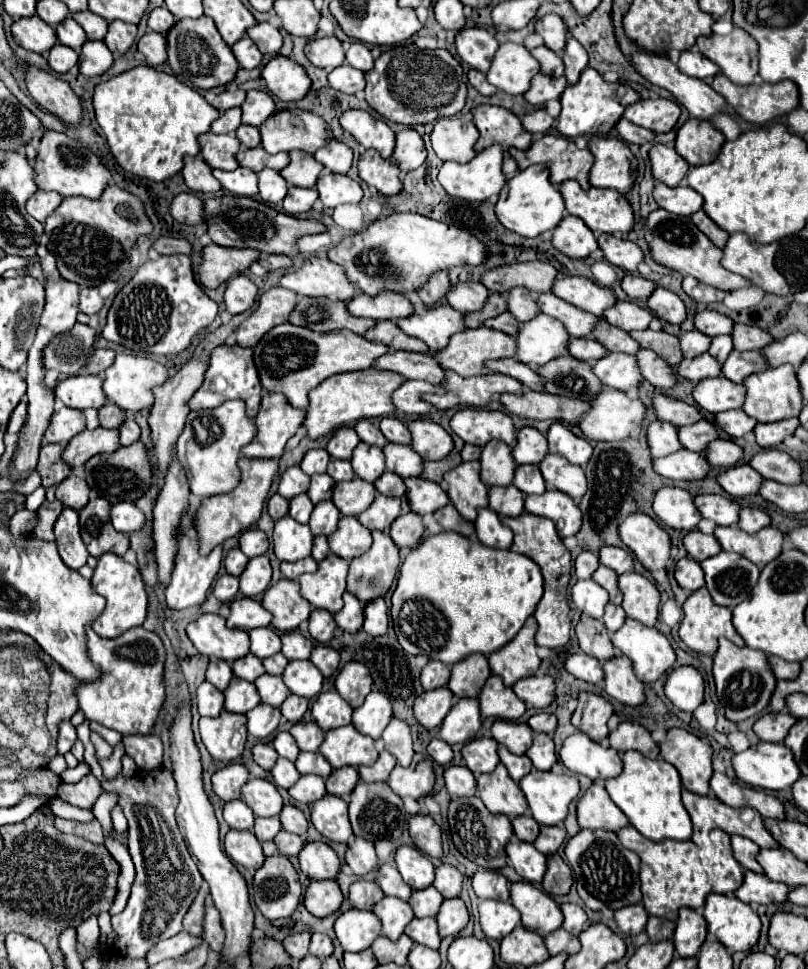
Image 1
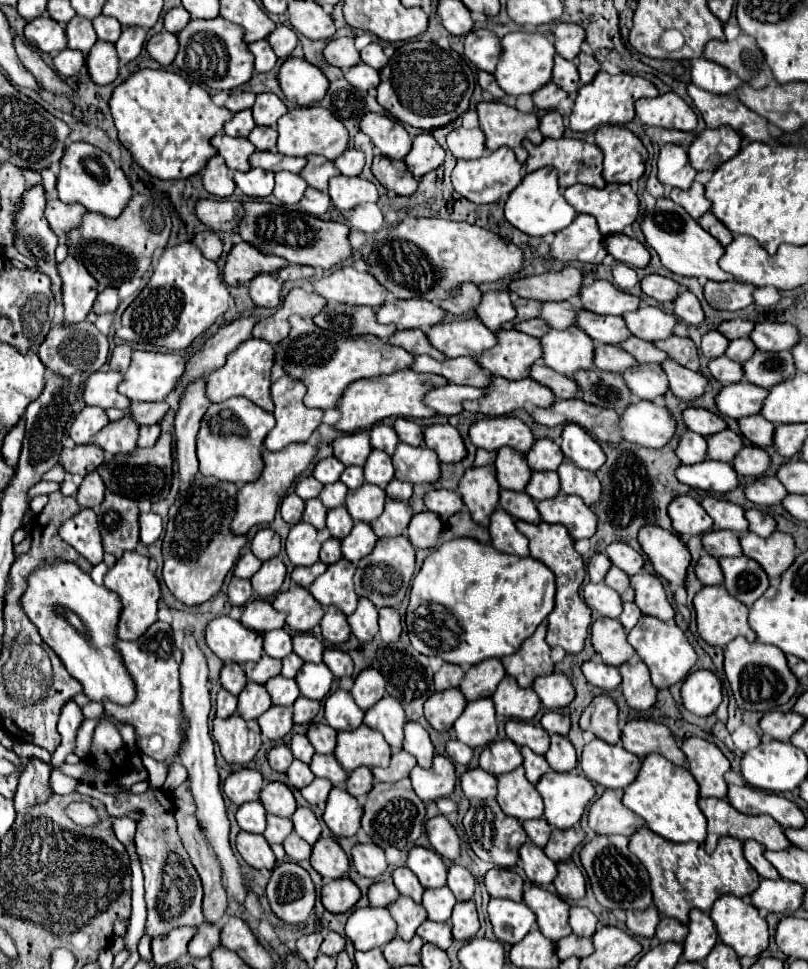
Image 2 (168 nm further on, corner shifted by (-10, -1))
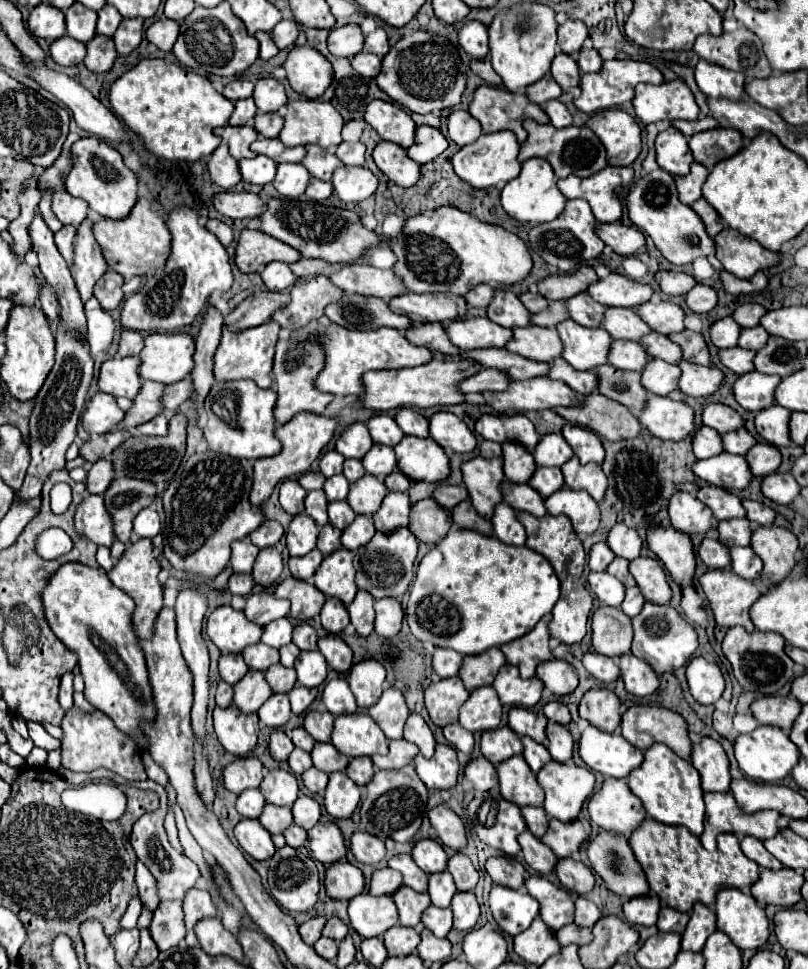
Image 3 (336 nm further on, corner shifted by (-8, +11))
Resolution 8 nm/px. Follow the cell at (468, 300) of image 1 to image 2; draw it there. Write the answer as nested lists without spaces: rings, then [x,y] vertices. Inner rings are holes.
[[[485,292],[479,308],[475,308],[475,314],[491,332],[497,332],[503,322],[515,318],[509,292]]]

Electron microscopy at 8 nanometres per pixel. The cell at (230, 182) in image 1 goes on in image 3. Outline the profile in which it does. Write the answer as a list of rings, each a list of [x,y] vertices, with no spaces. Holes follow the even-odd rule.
[[[255,156],[251,160],[241,160],[239,168],[241,168],[243,180],[263,186],[263,184],[273,182],[277,164],[271,158],[267,158],[267,156]]]

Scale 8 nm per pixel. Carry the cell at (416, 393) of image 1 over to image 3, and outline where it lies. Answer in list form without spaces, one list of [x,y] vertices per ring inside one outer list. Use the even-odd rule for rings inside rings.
[[[485,368],[479,374],[463,380],[459,384],[463,394],[469,392],[499,392],[509,386],[509,376],[505,372],[497,372],[497,368]]]

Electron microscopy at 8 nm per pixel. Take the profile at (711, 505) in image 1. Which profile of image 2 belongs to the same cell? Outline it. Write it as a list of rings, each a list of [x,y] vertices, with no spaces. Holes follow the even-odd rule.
[[[705,496],[705,500],[701,502],[705,512],[713,518],[713,528],[715,530],[733,530],[733,532],[745,532],[747,530],[747,520],[745,520],[745,512],[741,506],[727,502],[727,500],[719,500],[713,496]]]

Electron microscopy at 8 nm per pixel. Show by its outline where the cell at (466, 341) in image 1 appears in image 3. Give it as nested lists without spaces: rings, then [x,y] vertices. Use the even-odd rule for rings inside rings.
[[[531,324],[525,328],[515,328],[513,338],[505,348],[537,362],[549,362],[561,356],[563,344],[555,328],[541,328]]]

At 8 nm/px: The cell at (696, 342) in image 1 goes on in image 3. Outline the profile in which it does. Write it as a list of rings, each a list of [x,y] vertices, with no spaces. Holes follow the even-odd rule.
[[[731,316],[717,320],[711,326],[711,342],[717,348],[735,348],[739,334],[741,334],[741,326]]]

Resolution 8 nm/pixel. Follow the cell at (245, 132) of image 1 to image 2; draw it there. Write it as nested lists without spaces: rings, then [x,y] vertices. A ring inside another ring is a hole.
[[[255,126],[249,134],[249,140],[253,142],[253,146],[257,150],[275,150],[275,142],[277,142],[277,132],[273,128],[263,128],[263,126]]]

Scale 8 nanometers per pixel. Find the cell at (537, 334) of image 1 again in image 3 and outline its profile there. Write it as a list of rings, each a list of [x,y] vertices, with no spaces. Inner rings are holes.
[[[565,320],[557,326],[557,332],[565,346],[563,358],[575,370],[595,370],[607,364],[613,338],[603,328],[585,328],[573,320]]]

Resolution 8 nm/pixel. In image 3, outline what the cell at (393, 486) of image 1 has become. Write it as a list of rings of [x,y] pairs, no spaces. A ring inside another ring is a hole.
[[[395,470],[395,472],[391,472],[387,478],[385,478],[385,486],[393,492],[393,490],[397,490],[397,492],[407,492],[409,490],[409,486],[411,486],[411,480],[405,476],[405,474],[401,474],[399,470]]]

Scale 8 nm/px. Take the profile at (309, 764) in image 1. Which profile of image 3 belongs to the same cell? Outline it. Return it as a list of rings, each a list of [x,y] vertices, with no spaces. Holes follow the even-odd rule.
[[[317,742],[315,748],[313,748],[313,752],[311,752],[311,758],[313,758],[313,766],[321,768],[327,774],[341,772],[349,764],[349,758],[345,754],[341,754],[331,742],[327,742],[327,744]]]

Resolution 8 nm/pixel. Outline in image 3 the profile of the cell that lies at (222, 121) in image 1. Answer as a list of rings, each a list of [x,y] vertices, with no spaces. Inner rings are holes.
[[[253,98],[237,100],[229,124],[233,124],[233,126],[243,126],[243,124],[247,124],[247,122],[253,122],[255,114],[257,114],[257,106],[255,106]]]

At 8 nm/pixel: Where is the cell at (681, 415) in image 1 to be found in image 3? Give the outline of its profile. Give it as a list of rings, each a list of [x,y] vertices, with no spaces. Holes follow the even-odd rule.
[[[707,404],[703,410],[703,424],[715,428],[719,434],[743,428],[743,418],[725,404]]]

